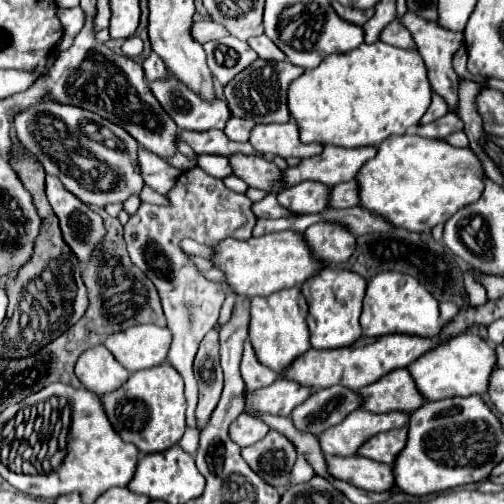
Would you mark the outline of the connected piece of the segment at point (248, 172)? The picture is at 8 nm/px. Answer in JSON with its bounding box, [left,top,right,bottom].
[229,154,281,192]

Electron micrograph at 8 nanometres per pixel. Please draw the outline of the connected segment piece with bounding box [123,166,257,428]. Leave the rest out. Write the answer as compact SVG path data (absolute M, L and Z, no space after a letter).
M201 168L185 170L177 184L167 194L167 206L155 206L141 202L139 210L129 216L129 222L123 226L123 236L127 242L127 252L131 262L137 264L139 270L155 284L163 312L167 318L167 328L173 332L173 344L169 350L169 364L183 376L185 380L185 398L187 398L187 426L197 428L195 406L197 406L197 380L193 378L193 358L203 336L215 326L219 320L219 310L225 300L227 284L209 282L199 274L195 264L181 252L179 242L183 238L191 238L199 244L211 246L219 244L225 238L247 240L251 238L251 230L257 222L251 212L251 200L245 194L231 192L223 186L223 180L207 176Z

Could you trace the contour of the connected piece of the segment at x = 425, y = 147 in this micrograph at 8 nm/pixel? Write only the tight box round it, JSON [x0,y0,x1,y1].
[355,134,483,232]

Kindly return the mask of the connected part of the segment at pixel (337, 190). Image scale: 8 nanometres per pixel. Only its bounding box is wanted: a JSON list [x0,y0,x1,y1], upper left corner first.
[327,180,355,208]

